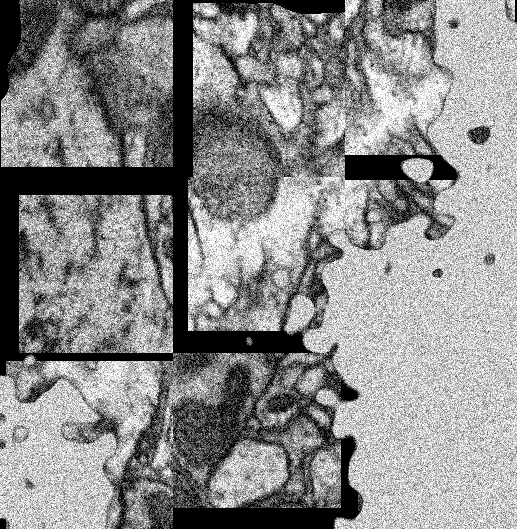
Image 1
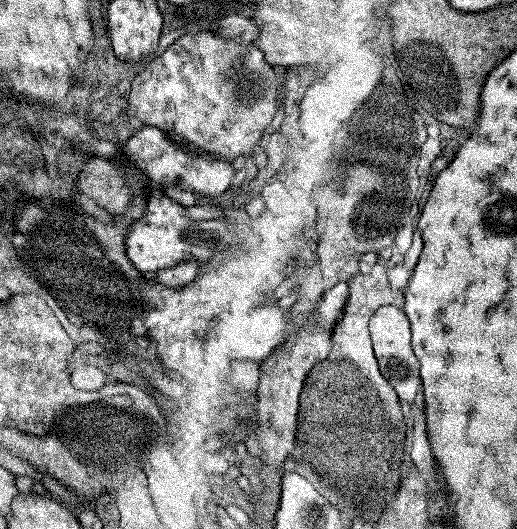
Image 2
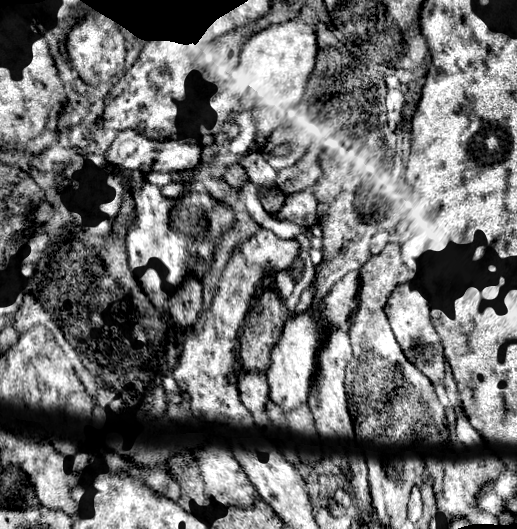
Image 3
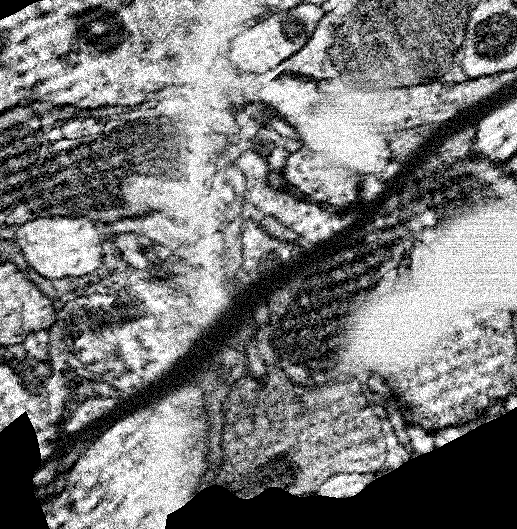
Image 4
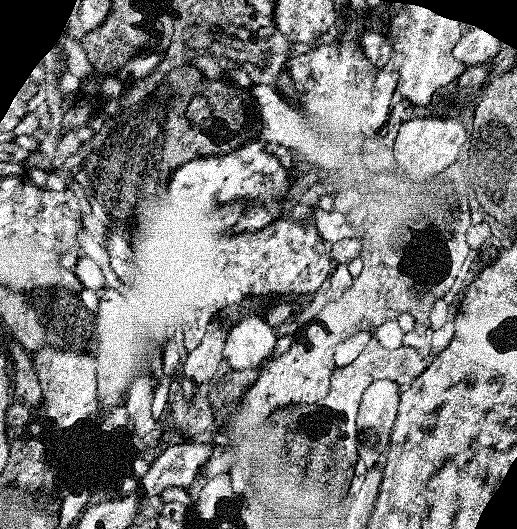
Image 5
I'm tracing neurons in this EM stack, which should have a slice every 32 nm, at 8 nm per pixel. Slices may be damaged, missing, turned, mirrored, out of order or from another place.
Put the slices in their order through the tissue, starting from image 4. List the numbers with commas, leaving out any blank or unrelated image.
4, 3, 2, 1, 5

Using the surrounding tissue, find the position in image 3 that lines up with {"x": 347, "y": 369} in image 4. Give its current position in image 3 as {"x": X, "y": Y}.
{"x": 29, "y": 303}

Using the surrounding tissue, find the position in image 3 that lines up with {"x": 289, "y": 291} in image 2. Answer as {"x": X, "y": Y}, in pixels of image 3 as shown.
{"x": 299, "y": 297}

